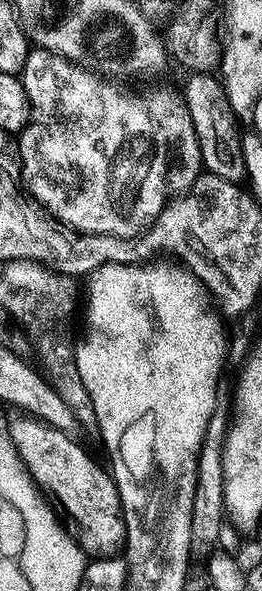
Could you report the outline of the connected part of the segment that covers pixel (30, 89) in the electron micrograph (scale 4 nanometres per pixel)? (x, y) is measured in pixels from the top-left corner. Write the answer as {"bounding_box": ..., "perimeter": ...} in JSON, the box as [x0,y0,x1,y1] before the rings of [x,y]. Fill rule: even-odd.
{"bounding_box":[18,49,202,239],"perimeter":[[[39,49],[29,50],[26,61],[18,78],[24,84],[24,92],[28,98],[28,109],[30,112],[30,122],[22,132],[20,147],[24,150],[24,171],[32,175],[36,171],[36,159],[40,162],[40,167],[44,170],[44,179],[48,183],[57,183],[64,190],[64,204],[57,209],[55,218],[63,226],[79,231],[86,235],[113,235],[119,239],[139,239],[154,220],[162,213],[166,201],[171,201],[177,195],[182,195],[189,191],[194,180],[202,173],[200,161],[200,150],[198,149],[198,137],[194,133],[194,125],[190,121],[190,113],[186,109],[183,98],[176,95],[152,95],[149,99],[135,99],[132,95],[123,95],[120,91],[115,91],[111,82],[105,81],[99,75],[93,75],[90,71],[85,71],[83,67],[75,66],[56,55],[52,51],[42,51]]]}

